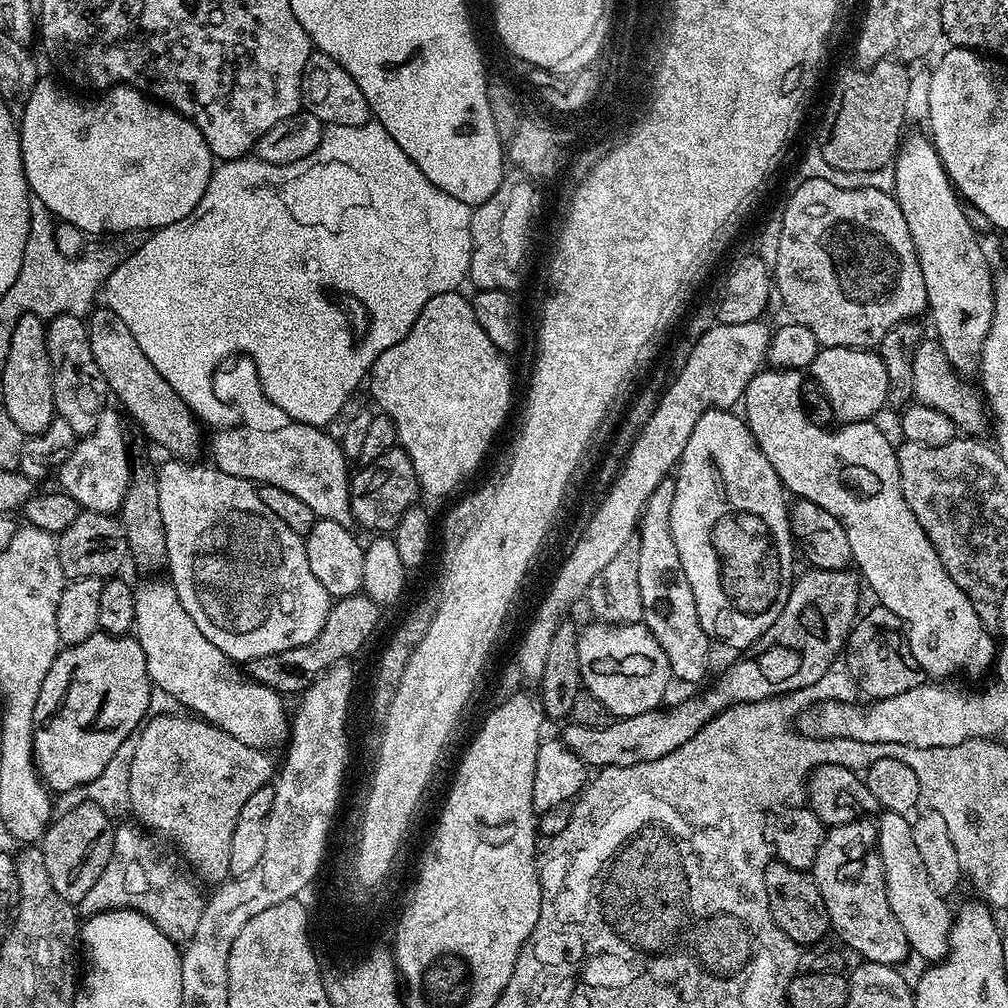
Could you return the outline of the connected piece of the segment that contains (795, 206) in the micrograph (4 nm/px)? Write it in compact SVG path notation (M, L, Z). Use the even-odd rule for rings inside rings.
M812 177L795 185L796 189L788 196L784 210L779 213L782 220L781 234L775 237L776 268L774 264L774 288L778 293L778 300L784 303L784 308L789 312L795 323L806 326L810 334L814 334L817 345L821 349L826 347L850 347L862 349L875 349L883 335L890 331L896 323L919 317L928 307L926 286L922 282L922 266L918 266L918 254L914 250L914 238L910 238L910 226L906 226L906 218L902 218L902 210L898 206L895 195L876 189L839 189L831 182L826 182L820 177Z

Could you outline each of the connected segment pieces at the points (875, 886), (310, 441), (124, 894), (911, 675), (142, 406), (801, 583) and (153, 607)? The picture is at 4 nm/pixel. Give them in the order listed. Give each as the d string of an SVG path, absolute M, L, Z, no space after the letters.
M859 823L829 827L810 875L822 894L831 931L840 935L841 942L849 944L861 961L899 966L910 953L906 934L902 934L902 926L898 926L898 918L894 918L894 910L890 910L886 898L886 878L880 855L869 850L869 841L868 844L864 841L860 827Z
M284 422L279 426L264 428L245 426L219 429L213 435L217 436L212 440L211 463L218 470L222 470L226 474L234 474L253 485L278 486L282 490L286 490L286 494L294 494L294 498L302 498L302 502L306 502L306 506L310 506L310 510L314 510L314 514L319 519L351 525L353 523L352 507L348 501L350 495L348 464L350 464L350 460L344 455L344 449L340 447L339 439L325 432L324 428L315 428L309 424Z
M131 823L121 828L119 825L113 831L110 862L106 862L106 870L98 874L98 882L94 882L86 898L82 898L78 906L79 915L87 918L109 912L112 908L132 908L150 918L150 922L154 922L154 926L158 926L170 942L178 946L186 945L190 938L194 938L194 930L198 930L206 903L205 893L200 893L201 885L195 879L187 880L170 861L156 856L153 837L139 823Z
M873 606L868 613L861 615L852 625L852 632L846 639L846 667L852 681L863 695L868 695L872 700L890 698L894 694L906 694L906 690L914 690L914 686L925 683L924 671L918 666L914 654L908 645L908 637L902 631L902 622L890 610Z
M107 306L93 307L86 320L90 350L94 350L94 362L98 362L98 370L102 370L108 391L113 397L120 399L120 404L132 415L132 420L157 444L168 451L169 457L185 462L197 459L200 452L201 421L196 414L178 398L176 391L163 380L150 366L146 354L142 354L142 346L134 342L134 334Z
M809 567L808 572L804 572L795 577L791 592L788 593L788 604L784 607L784 612L774 618L774 622L759 638L743 653L741 660L736 660L728 669L724 676L716 680L716 685L705 694L704 697L696 696L693 700L684 700L681 704L673 706L669 712L657 710L655 712L633 712L625 715L623 718L616 718L604 728L587 728L584 725L578 725L568 722L563 725L564 733L562 739L566 747L571 749L572 753L584 761L585 765L593 769L602 768L621 768L622 766L634 766L642 762L654 762L690 742L698 730L702 730L704 724L710 723L717 712L734 706L735 704L749 704L759 700L769 700L775 696L788 695L796 692L798 689L809 688L810 685L818 683L828 670L833 669L835 658L843 651L844 644L841 639L834 638L834 628L832 632L832 623L834 617L832 606L828 602L828 574L830 570Z
M148 578L145 584L137 583L134 588L136 593L134 635L146 654L146 670L153 685L159 691L161 688L166 695L173 696L184 707L181 709L208 721L215 728L229 732L231 736L238 738L246 746L272 750L275 744L283 745L290 730L288 717L286 718L284 714L285 697L266 685L255 683L243 675L240 677L232 669L235 668L233 661L229 660L226 654L222 654L222 650L218 650L218 646L214 646L214 642L210 642L210 638L206 638L206 634L202 634L198 626L194 626L182 602L178 602L178 594L172 588L171 583L167 579L156 579L160 578Z

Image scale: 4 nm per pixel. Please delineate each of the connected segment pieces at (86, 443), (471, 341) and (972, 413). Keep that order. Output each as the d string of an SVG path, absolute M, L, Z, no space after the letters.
M111 410L100 413L98 426L89 436L77 439L76 447L60 469L59 487L73 496L81 509L89 512L119 513L124 501L124 488L130 475L128 444L124 441L124 428Z
M459 291L447 292L446 294L438 294L434 298L430 298L430 302L426 302L426 306L422 306L422 310L418 314L418 318L410 326L410 330L406 334L406 338L402 338L402 342L398 342L394 346L390 346L386 350L382 350L382 354L378 354L378 358L372 363L371 369L366 377L367 387L372 387L372 396L376 399L376 404L381 413L392 420L396 428L396 444L404 449L405 454L410 458L410 462L414 466L414 474L420 483L420 491L426 497L428 496L444 496L447 492L452 492L480 463L484 460L484 455L488 452L488 447L492 444L492 439L496 436L496 431L504 424L504 419L508 416L508 411L512 408L512 372L508 369L505 353L498 350L498 346L494 346L494 342L490 342L490 338L486 338L486 330L482 330L482 326L478 326L478 318L474 318L474 310L472 309L471 299L466 295L460 296Z
M924 338L913 350L913 397L919 403L942 410L964 434L980 434L986 420L986 404L981 393L971 388L946 358L942 346L935 339Z

